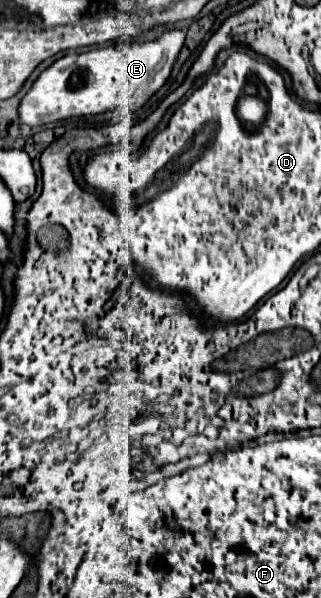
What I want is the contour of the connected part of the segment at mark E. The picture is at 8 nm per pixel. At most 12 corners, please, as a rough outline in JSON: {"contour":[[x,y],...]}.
{"contour":[[186,32],[58,58],[20,100],[42,126],[126,106],[170,76]]}

